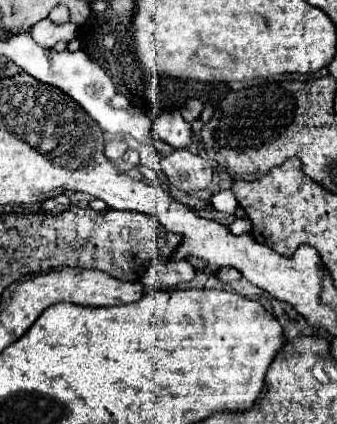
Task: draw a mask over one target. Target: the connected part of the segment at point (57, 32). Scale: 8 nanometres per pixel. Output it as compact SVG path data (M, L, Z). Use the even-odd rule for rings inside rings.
M50 18L40 20L32 26L30 36L42 46L42 48L52 48L56 42L64 40L70 42L76 36L76 26L74 24L56 24Z

